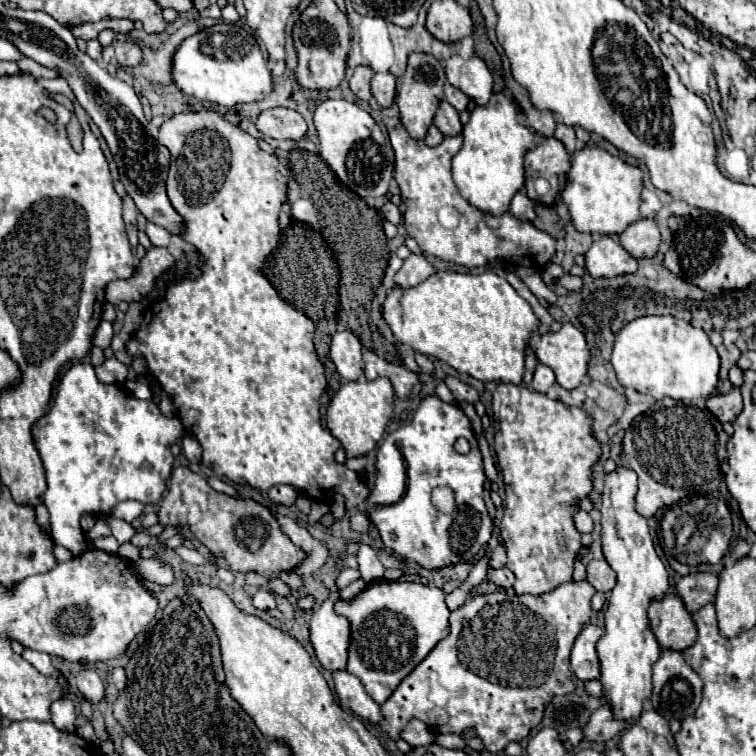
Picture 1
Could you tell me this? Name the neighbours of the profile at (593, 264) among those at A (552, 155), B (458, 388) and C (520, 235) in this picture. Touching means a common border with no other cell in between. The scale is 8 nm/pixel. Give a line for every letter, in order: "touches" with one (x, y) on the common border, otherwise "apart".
A: apart
B: apart
C: apart

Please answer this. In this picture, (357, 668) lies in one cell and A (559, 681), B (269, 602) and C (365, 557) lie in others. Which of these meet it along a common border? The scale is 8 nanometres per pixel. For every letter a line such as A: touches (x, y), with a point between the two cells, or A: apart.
A: touches (420, 660)
B: apart
C: touches (375, 581)

